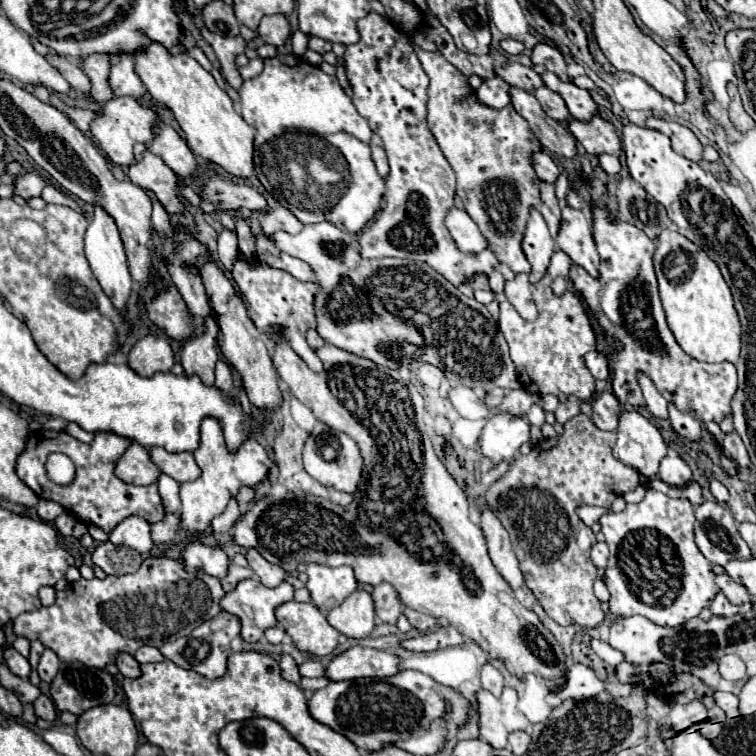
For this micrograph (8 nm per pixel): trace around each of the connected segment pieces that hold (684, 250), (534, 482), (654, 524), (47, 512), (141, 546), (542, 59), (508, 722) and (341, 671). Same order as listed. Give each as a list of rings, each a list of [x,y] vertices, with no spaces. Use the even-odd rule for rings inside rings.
[[[664,229],[654,251],[654,269],[668,325],[678,345],[698,361],[736,363],[740,357],[740,319],[736,317],[732,293],[718,265],[684,235]],[[670,259],[674,261],[666,265]]]
[[[580,413],[564,423],[564,435],[558,435],[554,439],[544,439],[536,443],[528,455],[516,457],[506,477],[496,481],[496,485],[492,485],[492,489],[486,491],[488,505],[496,511],[502,525],[510,533],[510,541],[516,559],[520,563],[520,571],[524,573],[526,587],[536,595],[544,611],[560,625],[580,625],[590,629],[604,621],[604,611],[592,589],[598,579],[598,569],[596,565],[590,563],[592,561],[590,549],[596,543],[596,535],[592,533],[590,527],[586,527],[578,519],[574,509],[582,503],[610,507],[618,495],[634,491],[640,485],[640,473],[636,473],[636,469],[624,465],[622,461],[614,459],[612,455],[614,443],[616,443],[616,433],[598,429],[588,415]]]
[[[650,489],[640,503],[628,503],[620,513],[602,515],[600,525],[610,547],[606,577],[610,591],[610,613],[614,617],[642,615],[656,625],[676,627],[698,617],[704,607],[710,607],[720,589],[714,581],[716,575],[712,571],[712,563],[706,561],[694,543],[694,509],[688,499],[670,499],[668,495]]]
[[[40,499],[40,503],[38,503],[36,511],[38,511],[38,517],[40,517],[42,521],[52,523],[52,521],[54,521],[60,513],[64,513],[64,507],[62,507],[60,503],[56,503],[56,501],[50,501],[50,499]]]
[[[126,517],[116,529],[110,533],[110,541],[114,545],[126,545],[136,549],[138,553],[148,553],[152,549],[150,539],[150,523],[144,517]]]
[[[538,43],[538,45],[534,45],[530,59],[532,59],[534,65],[544,65],[548,71],[556,73],[562,81],[568,81],[564,57],[556,47],[552,47],[548,43]]]
[[[504,687],[500,697],[480,689],[478,699],[478,727],[480,737],[486,739],[494,749],[504,749],[512,731],[524,731],[530,721],[518,709],[518,693],[512,687]]]
[[[352,647],[336,655],[326,665],[326,677],[330,681],[346,681],[360,677],[388,677],[398,671],[398,657],[390,651]]]

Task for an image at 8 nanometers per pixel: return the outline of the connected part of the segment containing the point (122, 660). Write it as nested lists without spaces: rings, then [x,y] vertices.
[[[120,653],[120,655],[116,657],[116,665],[118,665],[118,669],[120,669],[120,673],[122,673],[124,677],[138,677],[138,675],[140,675],[140,665],[138,665],[138,661],[136,661],[132,655],[128,655],[128,653]]]

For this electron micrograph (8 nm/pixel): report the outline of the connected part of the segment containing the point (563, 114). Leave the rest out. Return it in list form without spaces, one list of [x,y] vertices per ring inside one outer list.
[[[542,85],[540,89],[536,89],[536,99],[538,99],[538,103],[542,105],[542,109],[552,117],[552,119],[556,119],[556,121],[564,121],[564,119],[568,119],[568,107],[564,105],[564,99],[558,95],[558,93],[554,93],[554,91],[550,91],[546,85]]]

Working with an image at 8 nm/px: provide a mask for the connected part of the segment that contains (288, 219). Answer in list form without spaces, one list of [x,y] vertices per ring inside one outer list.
[[[276,207],[276,209],[268,209],[266,215],[262,217],[262,233],[264,235],[272,235],[276,231],[286,231],[286,233],[300,233],[304,227],[304,223],[286,207]]]

